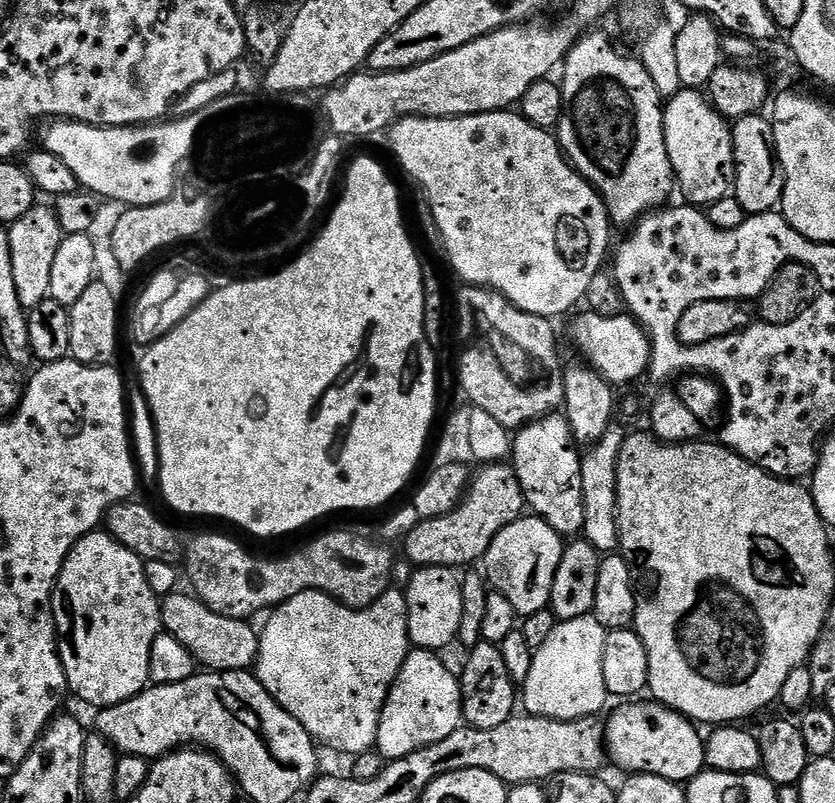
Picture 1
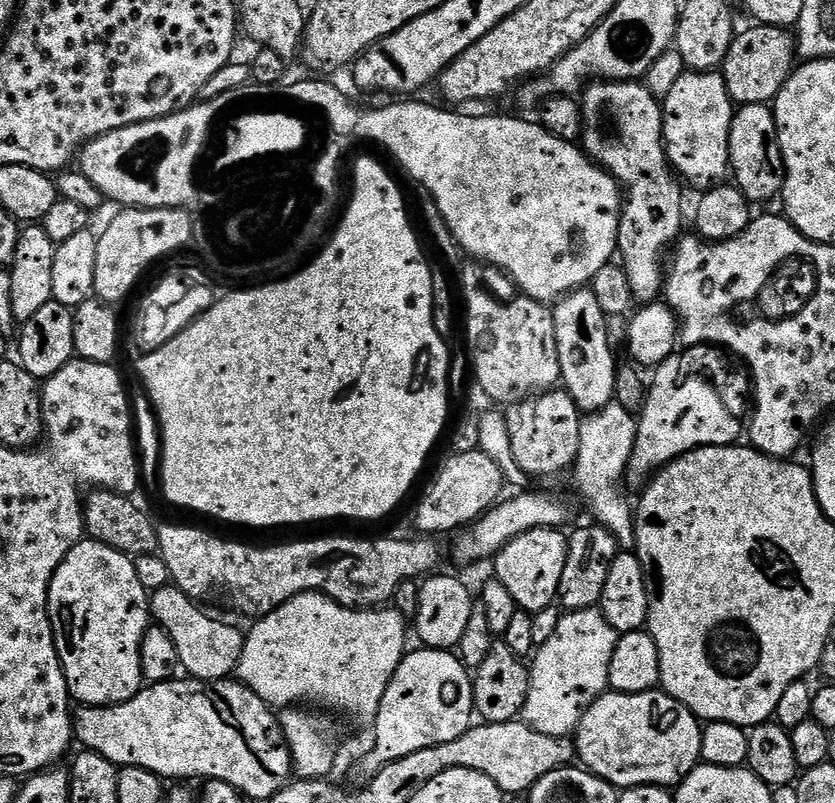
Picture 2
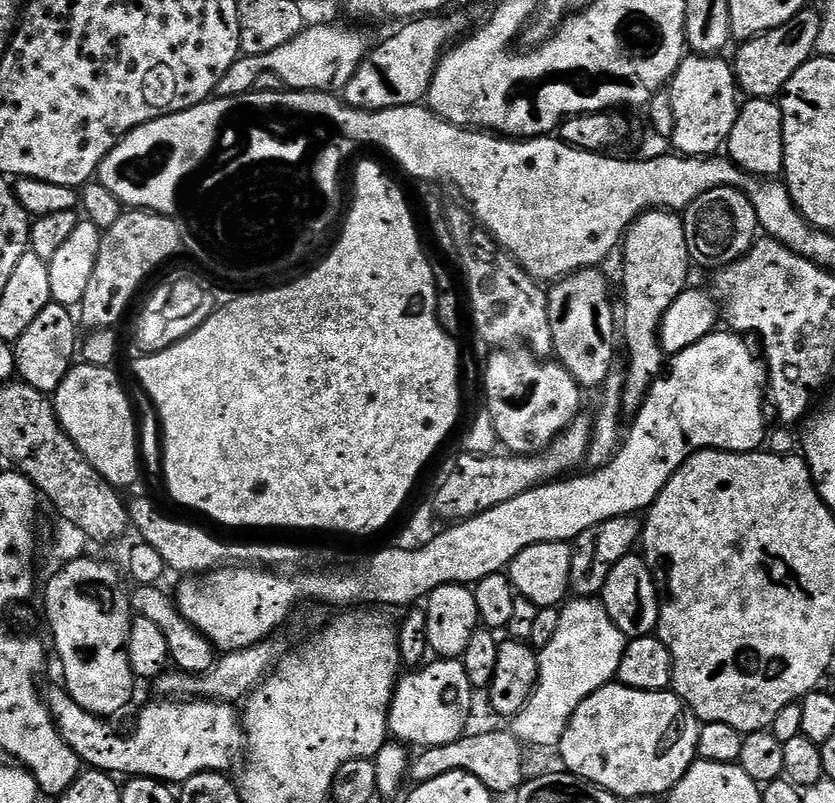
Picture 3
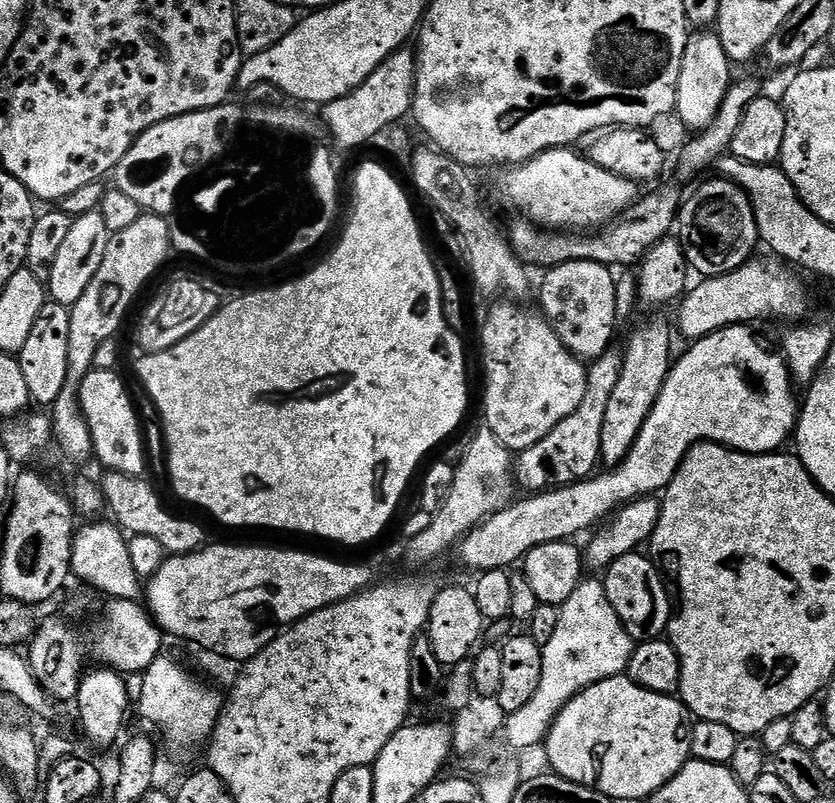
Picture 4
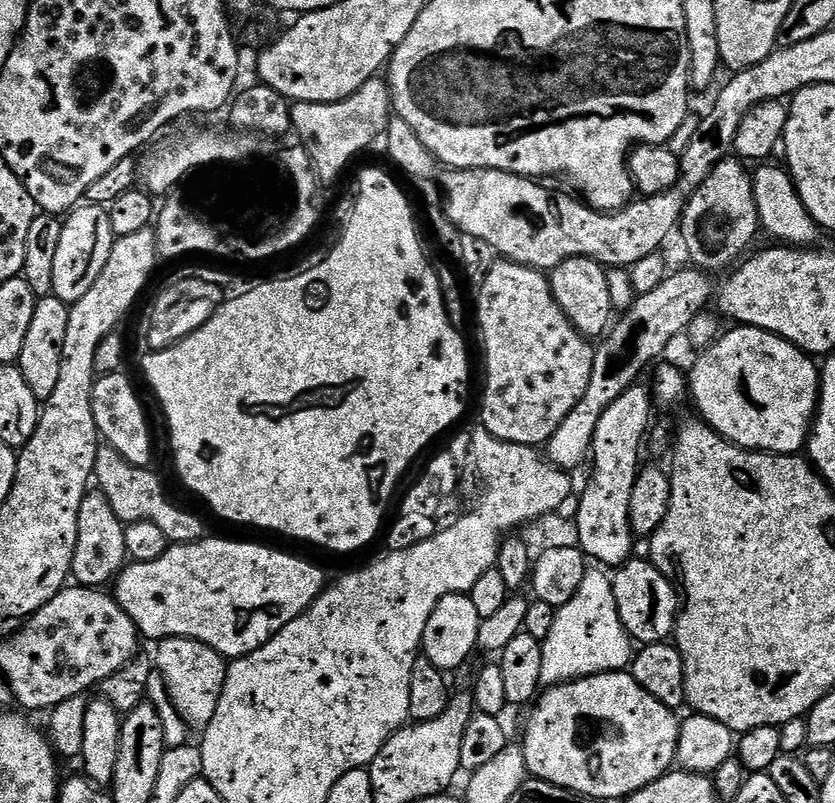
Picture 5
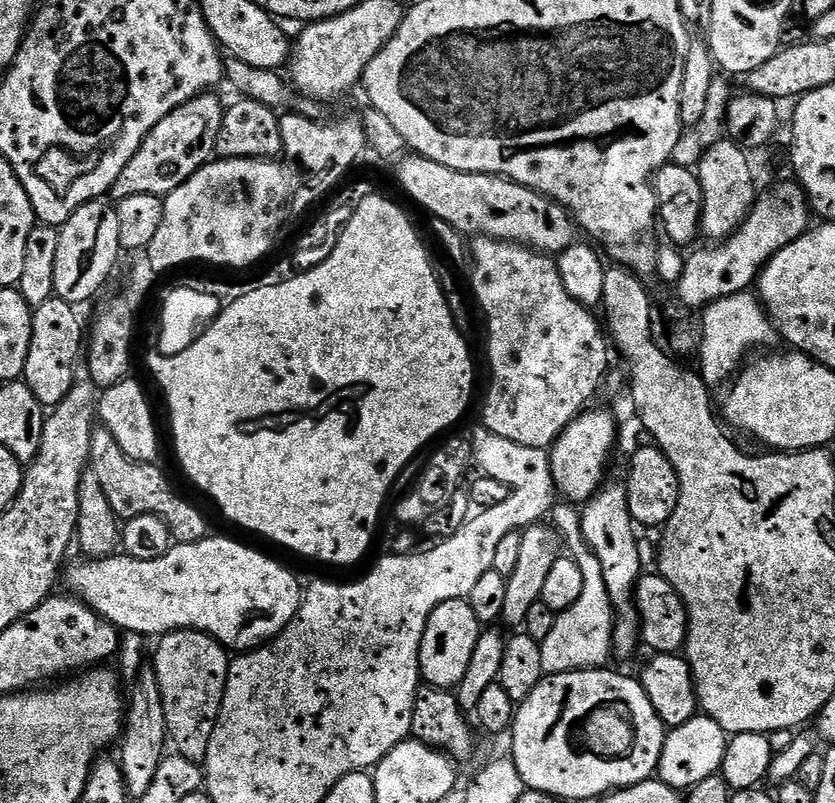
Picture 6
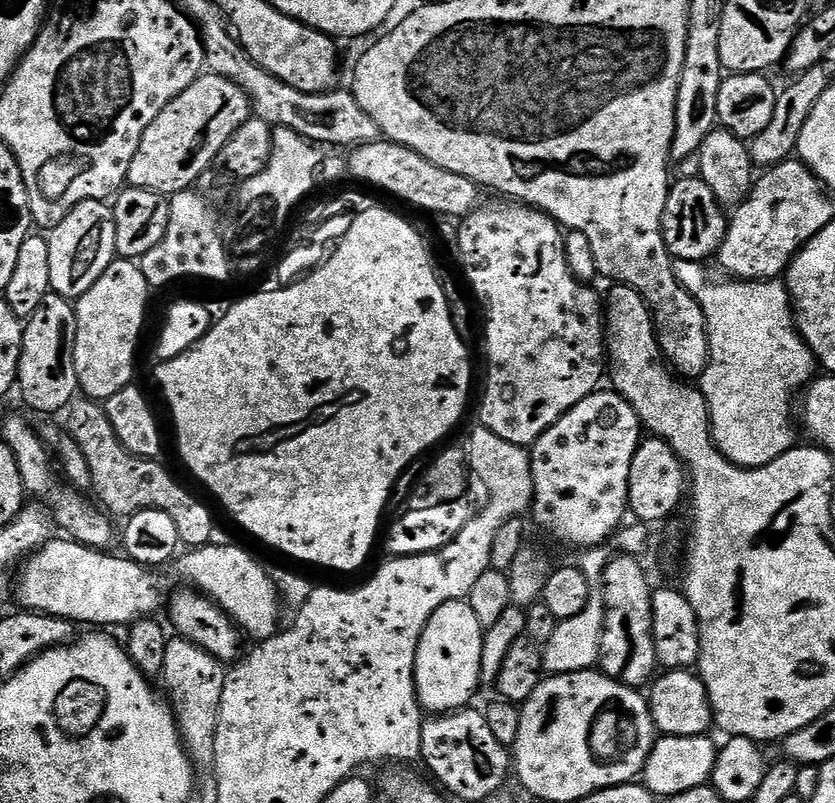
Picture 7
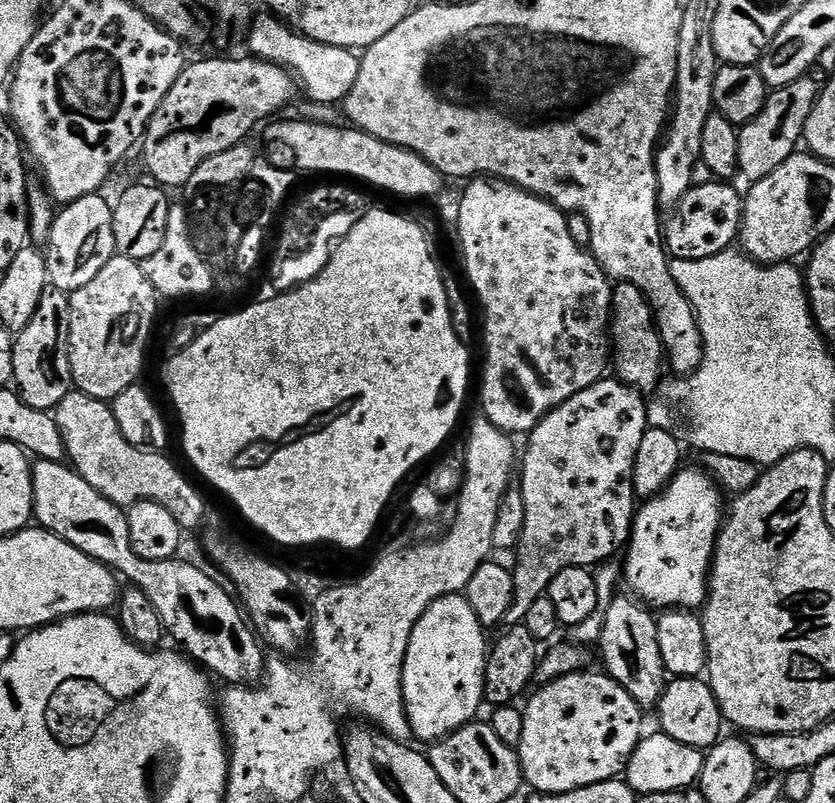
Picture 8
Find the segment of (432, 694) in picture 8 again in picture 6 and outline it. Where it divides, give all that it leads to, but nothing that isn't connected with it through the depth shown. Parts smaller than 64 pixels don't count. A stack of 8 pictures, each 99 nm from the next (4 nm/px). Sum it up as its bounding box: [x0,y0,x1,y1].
[420,600,481,689]

